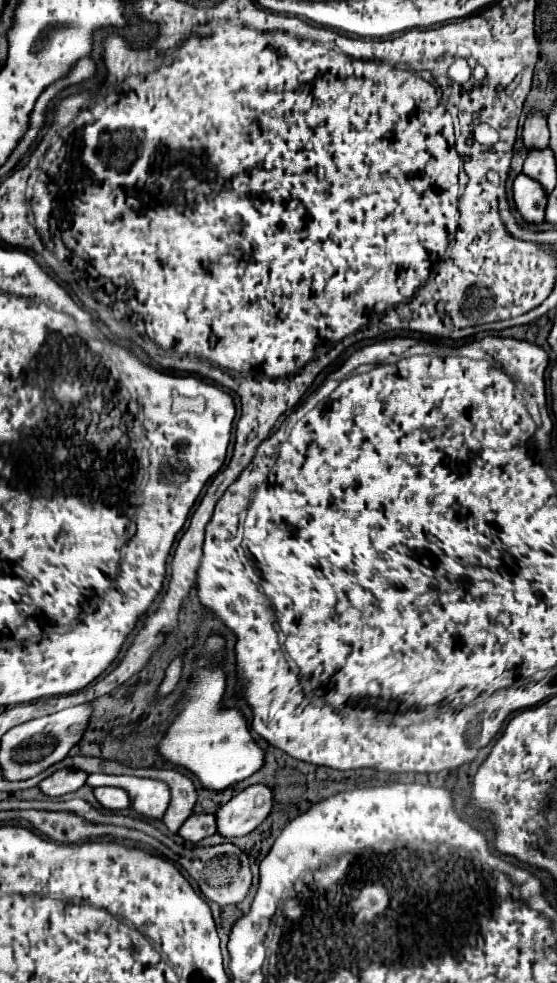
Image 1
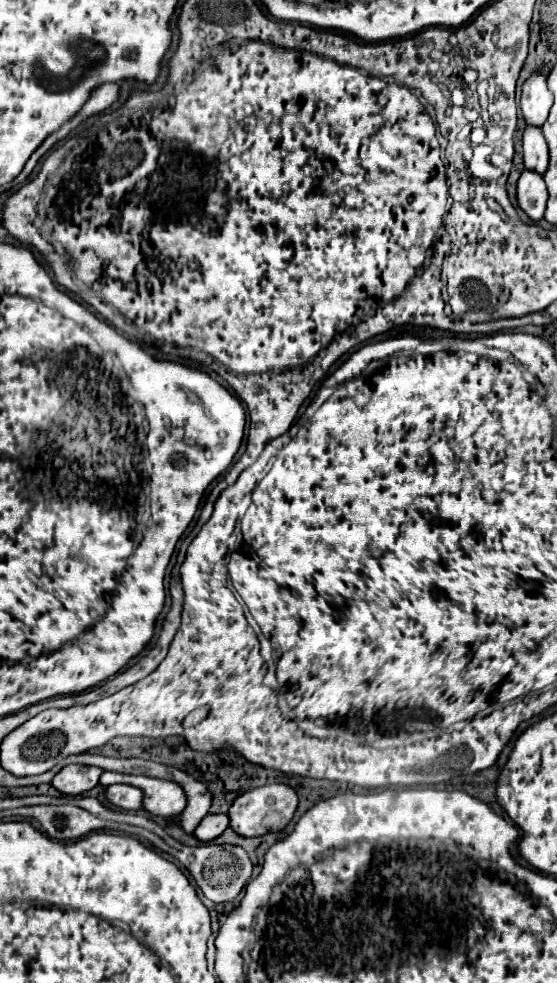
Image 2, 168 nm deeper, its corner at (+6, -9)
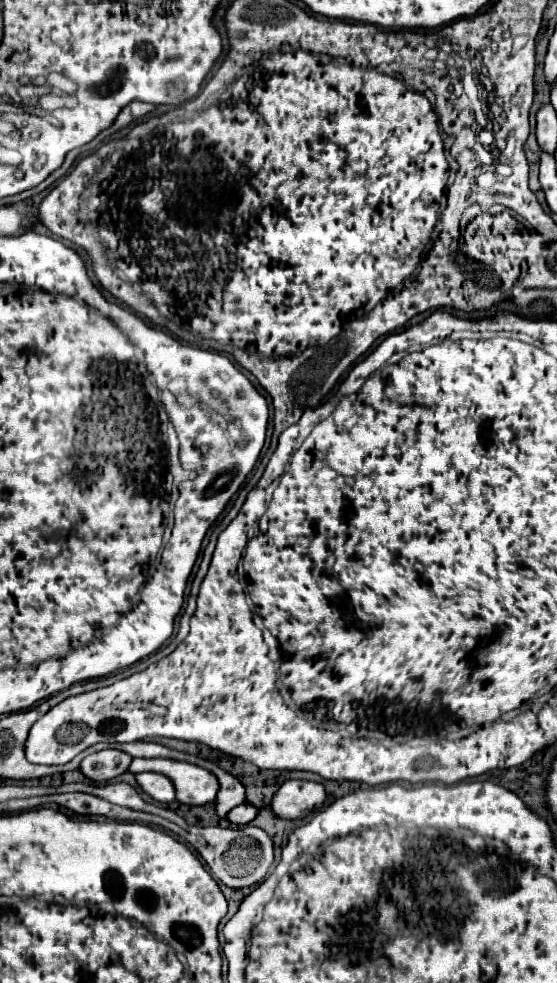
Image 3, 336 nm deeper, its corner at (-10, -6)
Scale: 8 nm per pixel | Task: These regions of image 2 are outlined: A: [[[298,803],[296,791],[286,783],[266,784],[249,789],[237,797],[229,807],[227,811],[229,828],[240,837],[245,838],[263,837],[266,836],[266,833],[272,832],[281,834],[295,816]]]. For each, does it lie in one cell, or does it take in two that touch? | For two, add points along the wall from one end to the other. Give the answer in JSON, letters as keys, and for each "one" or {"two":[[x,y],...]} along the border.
{"A":"one"}

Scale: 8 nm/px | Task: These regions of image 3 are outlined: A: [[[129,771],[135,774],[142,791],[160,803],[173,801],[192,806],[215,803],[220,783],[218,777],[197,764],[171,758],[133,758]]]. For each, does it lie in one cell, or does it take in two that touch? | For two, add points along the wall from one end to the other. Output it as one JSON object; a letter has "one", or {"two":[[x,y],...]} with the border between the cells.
{"A":{"two":[[136,775],[140,771],[163,773],[171,780],[174,786],[176,800]]}}

